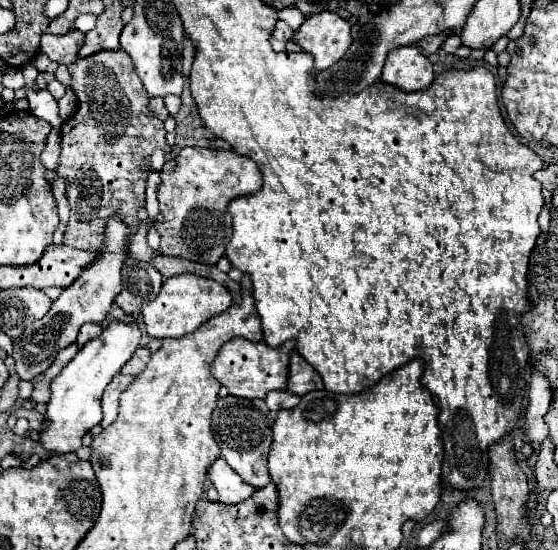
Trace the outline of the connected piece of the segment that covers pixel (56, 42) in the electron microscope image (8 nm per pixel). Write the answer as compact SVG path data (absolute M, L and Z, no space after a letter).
M73 30L71 34L65 34L65 36L43 34L41 36L41 52L51 62L71 64L71 62L75 62L83 42L85 42L85 34L81 34L79 30Z

